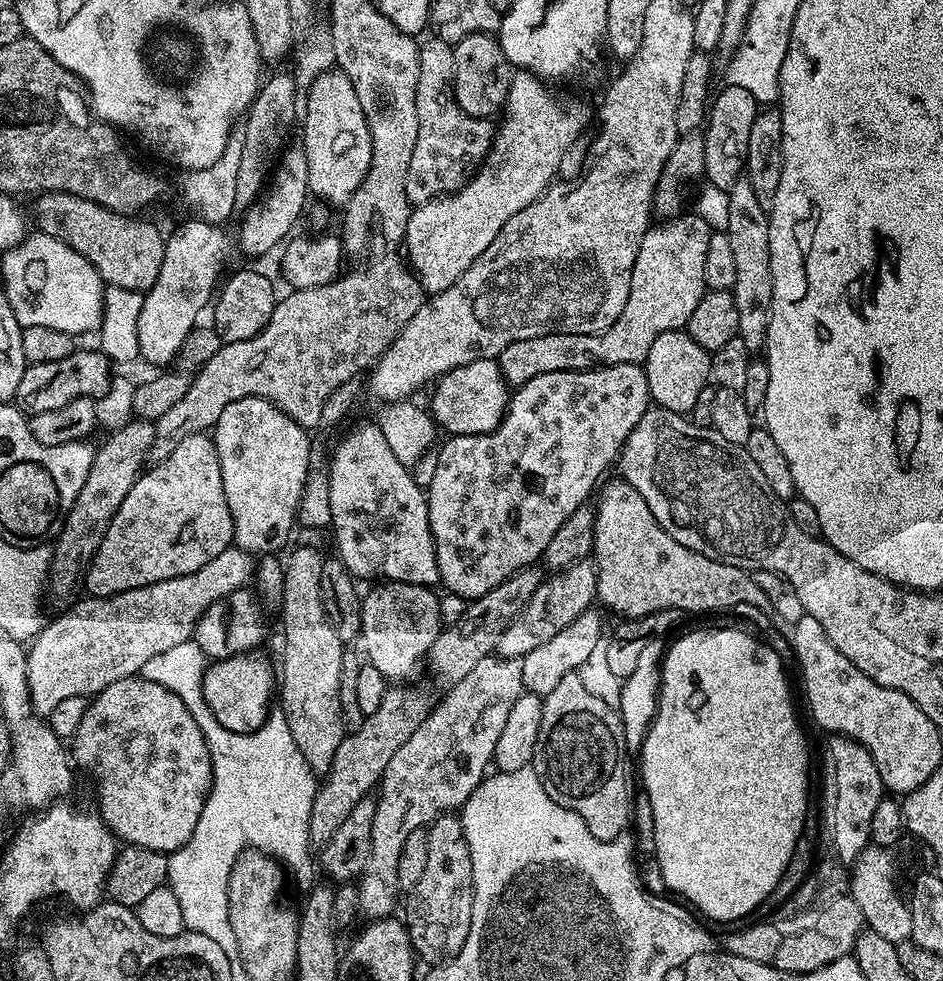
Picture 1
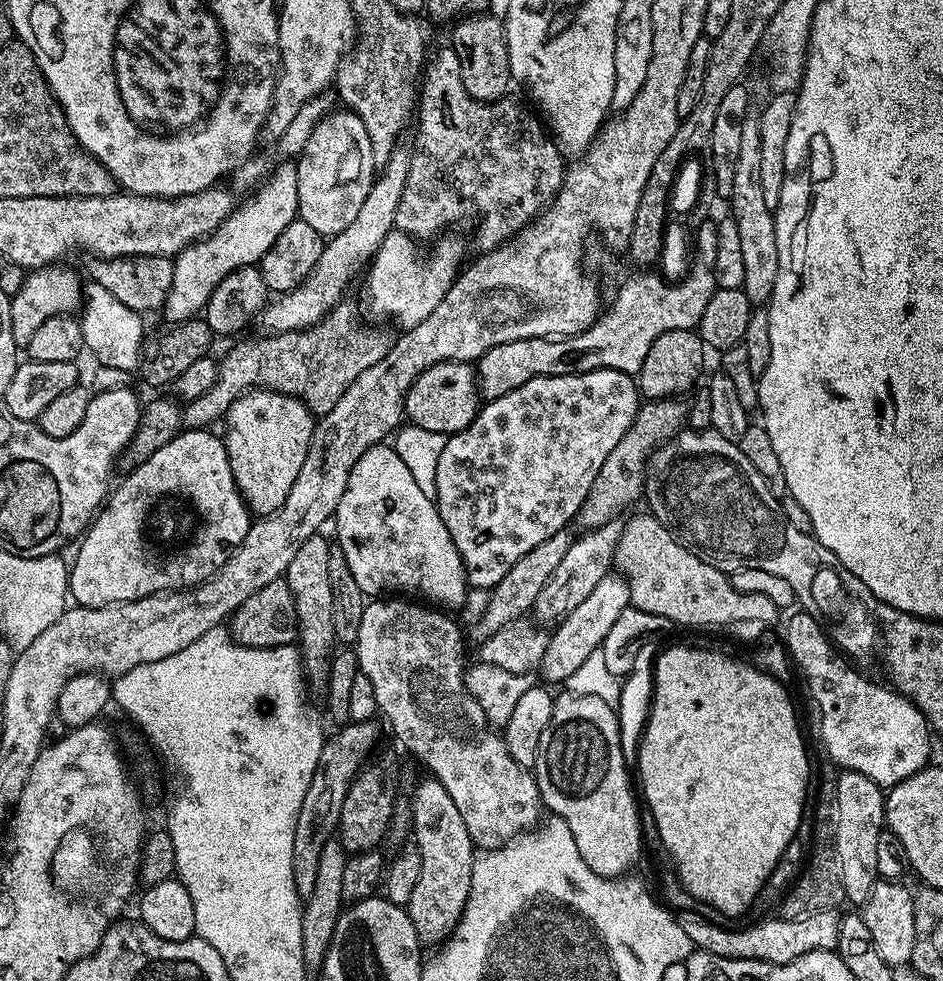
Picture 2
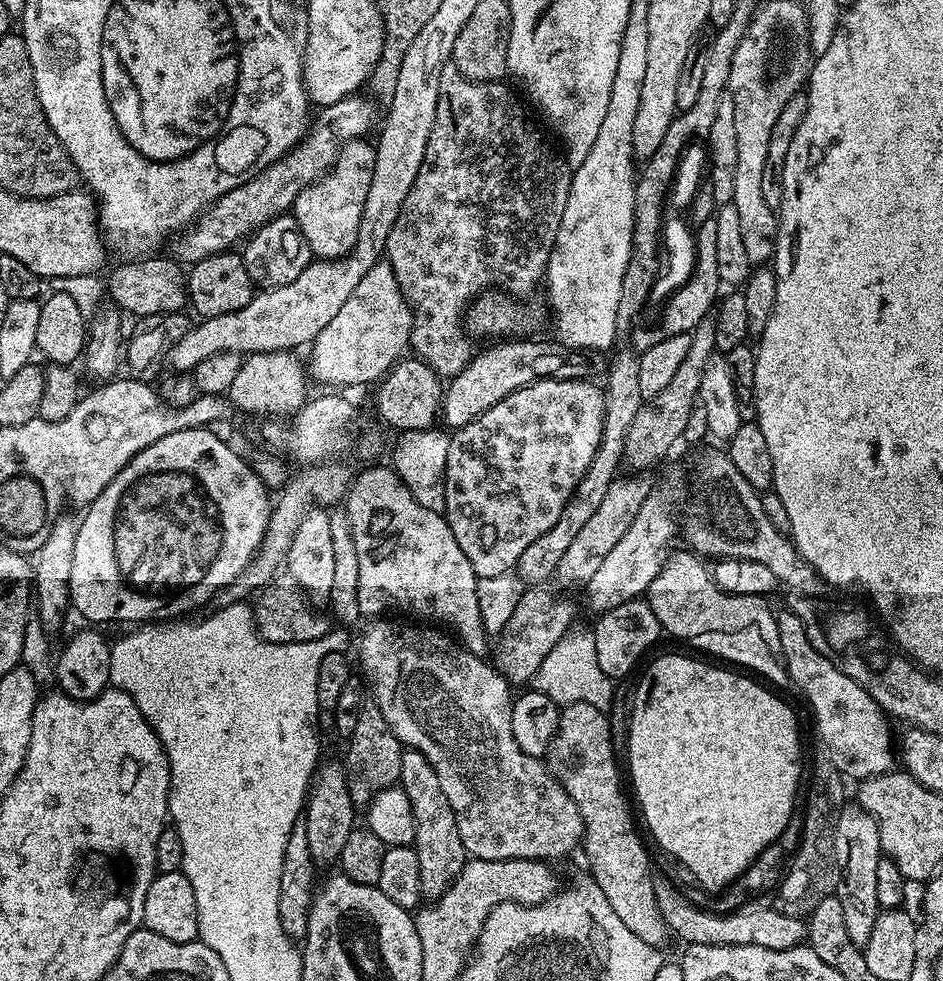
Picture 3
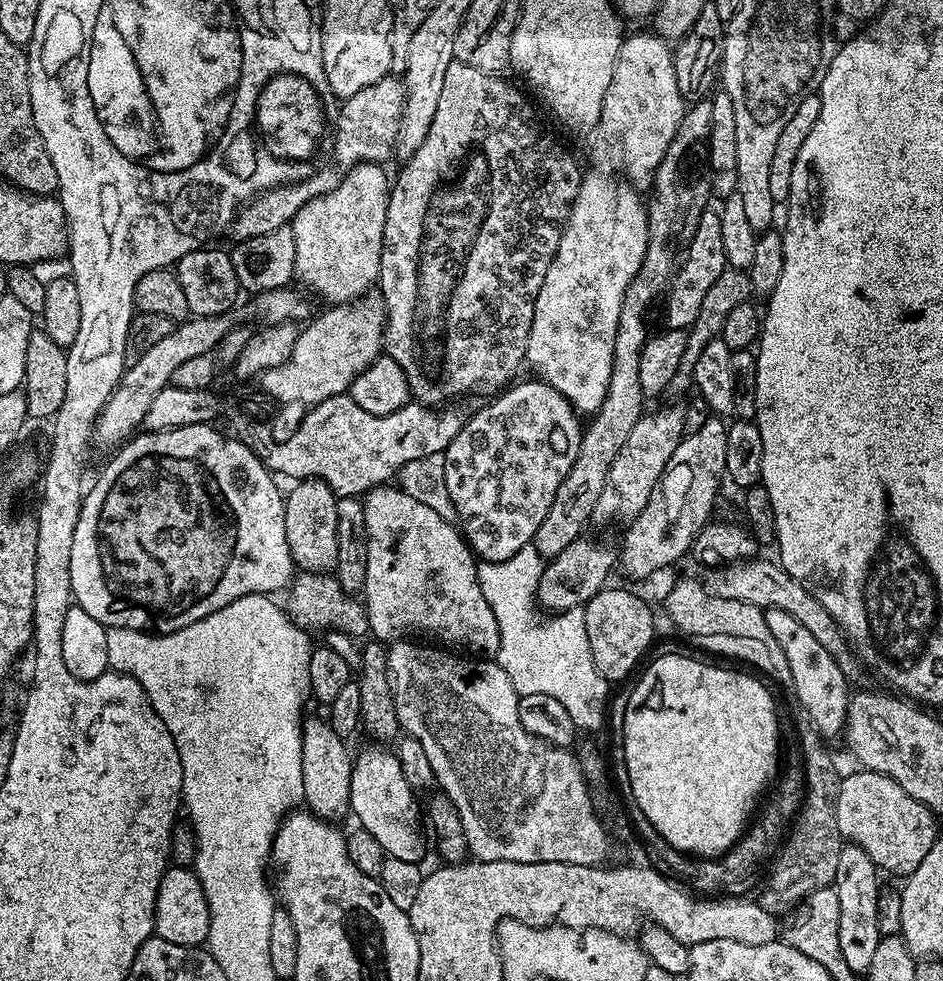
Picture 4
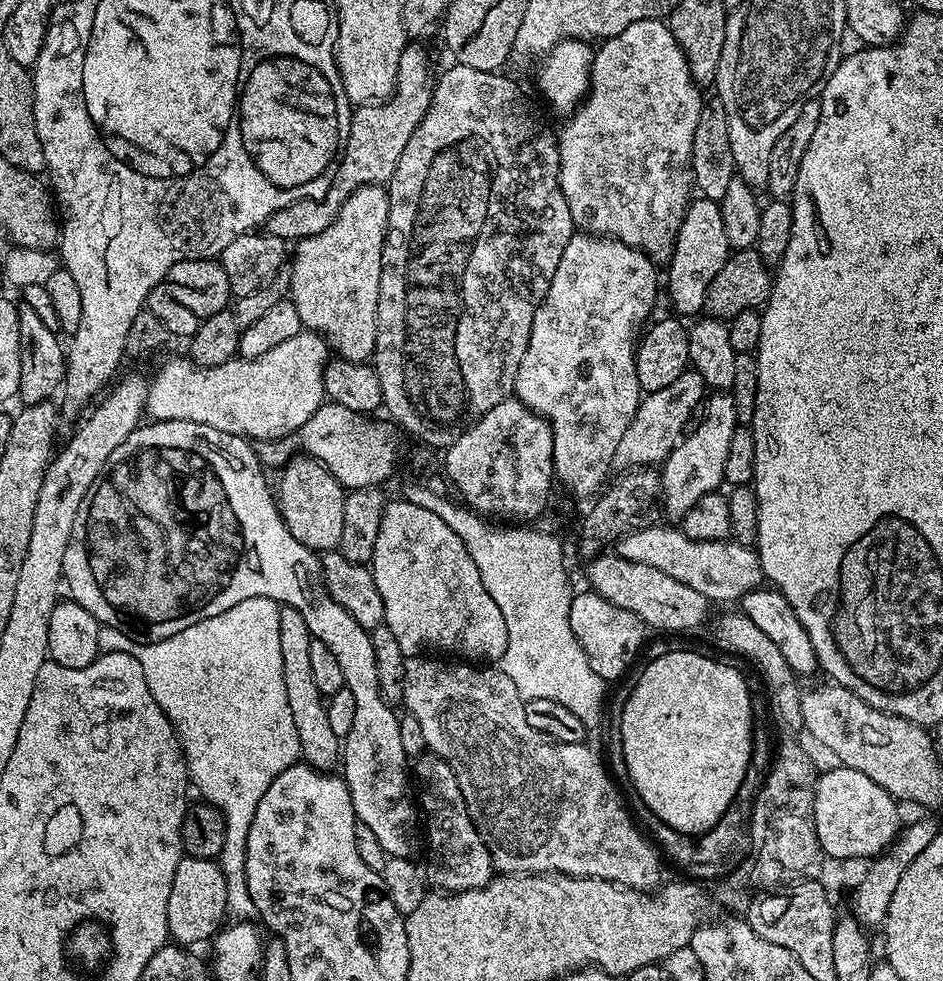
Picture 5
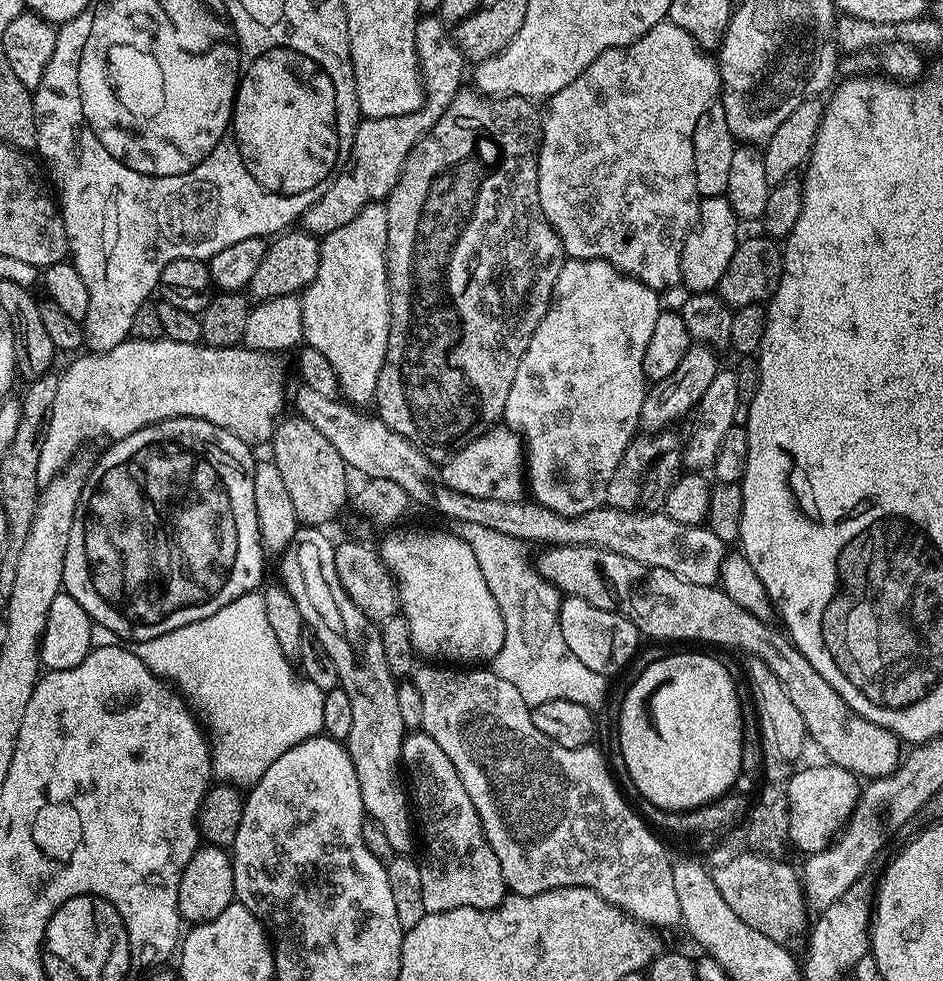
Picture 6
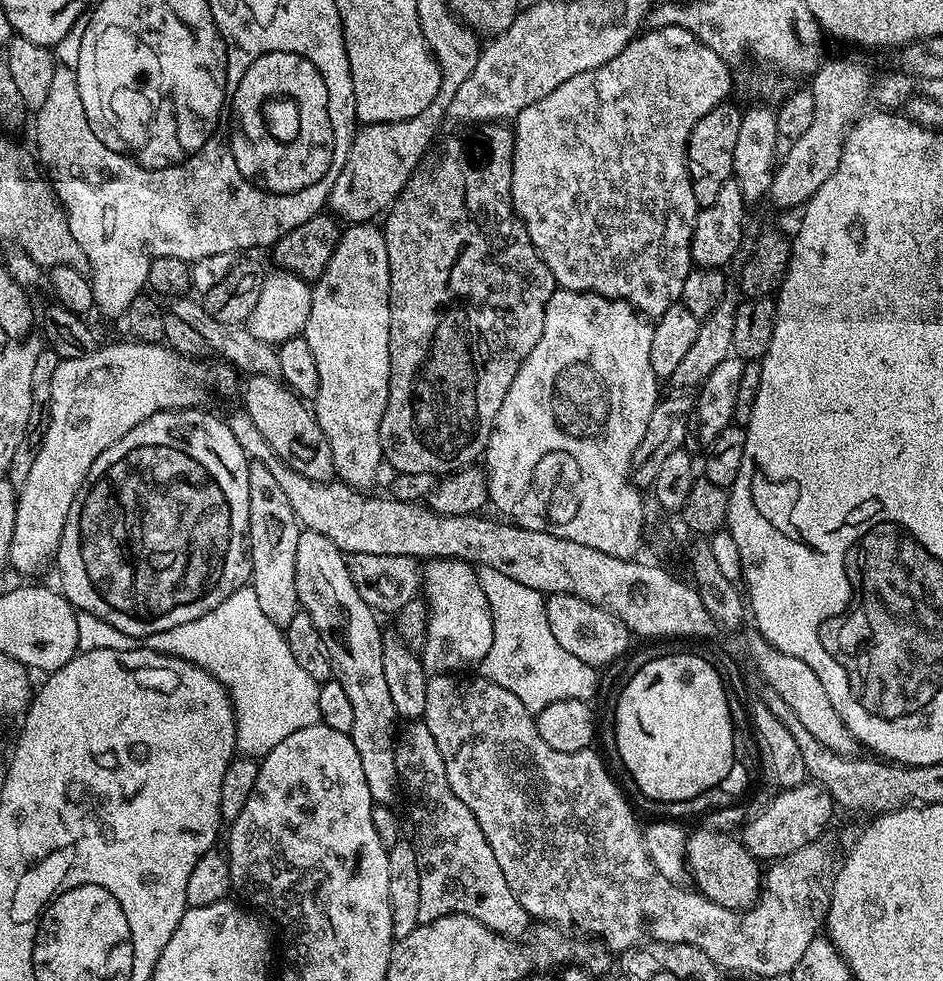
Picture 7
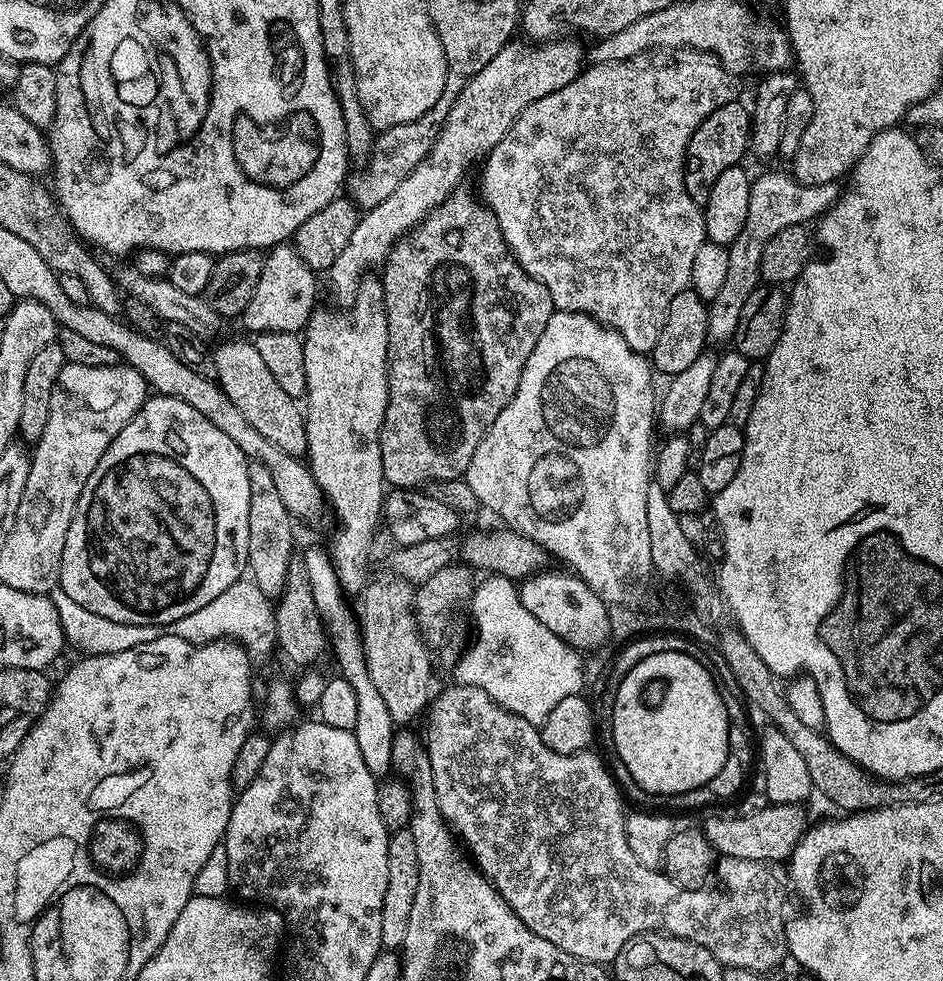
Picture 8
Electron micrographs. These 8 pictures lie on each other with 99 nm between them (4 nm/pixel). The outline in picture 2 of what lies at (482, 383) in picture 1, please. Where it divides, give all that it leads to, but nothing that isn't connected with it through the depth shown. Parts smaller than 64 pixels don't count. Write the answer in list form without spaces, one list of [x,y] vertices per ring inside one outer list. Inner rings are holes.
[[[456,360],[430,366],[430,370],[418,374],[416,381],[404,393],[404,414],[407,423],[414,427],[422,427],[424,430],[445,434],[466,430],[466,426],[470,426],[470,422],[474,422],[474,418],[481,407],[482,397],[476,386],[476,374],[473,365],[471,363],[459,364]]]

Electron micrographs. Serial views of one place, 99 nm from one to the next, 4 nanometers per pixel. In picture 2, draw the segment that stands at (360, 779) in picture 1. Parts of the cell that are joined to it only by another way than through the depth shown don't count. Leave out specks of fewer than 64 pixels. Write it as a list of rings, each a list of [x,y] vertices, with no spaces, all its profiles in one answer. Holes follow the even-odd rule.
[[[375,719],[349,722],[337,727],[336,733],[333,736],[331,733],[324,741],[320,761],[314,770],[314,778],[310,778],[306,798],[302,802],[302,810],[294,826],[294,886],[302,898],[313,893],[314,882],[317,881],[318,860],[323,847],[337,833],[342,802],[346,802],[346,794],[354,778],[377,751],[380,728],[376,723]]]

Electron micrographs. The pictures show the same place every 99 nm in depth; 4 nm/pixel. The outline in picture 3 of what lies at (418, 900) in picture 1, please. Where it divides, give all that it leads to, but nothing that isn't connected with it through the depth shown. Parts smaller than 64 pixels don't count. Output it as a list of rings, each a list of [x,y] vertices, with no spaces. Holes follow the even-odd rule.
[[[405,748],[402,754],[402,770],[398,786],[410,798],[410,810],[414,810],[416,823],[415,849],[418,854],[418,870],[422,870],[422,897],[425,901],[436,900],[458,878],[466,862],[462,834],[458,834],[456,811],[450,806],[434,766],[426,762],[426,754],[413,748]]]

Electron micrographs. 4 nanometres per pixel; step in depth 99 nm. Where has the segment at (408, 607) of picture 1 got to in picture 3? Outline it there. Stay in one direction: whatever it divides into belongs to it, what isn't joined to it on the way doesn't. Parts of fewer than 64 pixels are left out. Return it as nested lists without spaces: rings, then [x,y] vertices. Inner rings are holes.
[[[376,618],[371,621],[372,624],[368,629],[364,632],[364,637],[360,640],[360,664],[364,667],[363,675],[367,677],[370,681],[370,692],[374,695],[374,702],[380,707],[382,710],[382,718],[386,718],[386,722],[390,722],[390,730],[394,730],[394,734],[400,740],[401,744],[404,745],[405,748],[413,748],[414,750],[418,750],[422,754],[426,754],[426,762],[430,762],[430,766],[434,766],[434,774],[438,774],[438,778],[442,782],[442,790],[446,794],[447,800],[450,801],[450,806],[453,810],[456,811],[456,821],[458,822],[458,834],[462,834],[462,842],[464,843],[465,853],[469,857],[475,858],[477,860],[543,860],[545,862],[555,862],[554,860],[558,859],[559,856],[564,856],[567,852],[572,852],[581,847],[582,841],[584,839],[584,823],[582,822],[582,814],[578,814],[578,806],[574,806],[574,798],[570,798],[570,794],[566,794],[566,790],[560,783],[553,778],[552,773],[548,771],[548,765],[545,763],[541,757],[531,756],[530,754],[526,754],[522,750],[522,746],[518,746],[518,742],[514,742],[514,730],[510,726],[510,718],[512,717],[512,701],[514,699],[513,689],[510,687],[507,680],[505,680],[503,674],[501,674],[500,669],[493,666],[491,663],[487,664],[487,659],[484,656],[475,656],[474,653],[469,652],[467,648],[464,647],[463,644],[457,642],[451,635],[443,636],[440,632],[435,632],[435,627],[432,626],[421,626],[416,622],[408,622],[412,624],[399,624],[399,619],[396,618]]]

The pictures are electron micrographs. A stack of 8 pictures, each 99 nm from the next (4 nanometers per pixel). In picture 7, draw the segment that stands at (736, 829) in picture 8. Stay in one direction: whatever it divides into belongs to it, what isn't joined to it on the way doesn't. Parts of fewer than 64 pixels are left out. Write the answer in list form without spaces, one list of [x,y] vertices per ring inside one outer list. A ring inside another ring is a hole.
[[[805,782],[796,788],[786,788],[775,794],[777,796],[745,826],[744,836],[742,835],[744,848],[761,862],[775,861],[777,858],[783,858],[802,850],[808,844],[817,843],[821,839],[820,835],[823,834],[824,827],[828,824],[828,819],[832,816],[832,811],[834,811],[831,794],[815,782]]]

